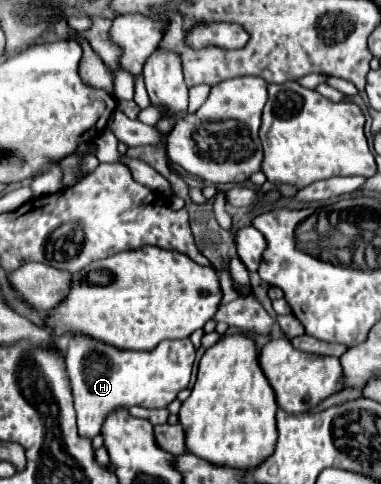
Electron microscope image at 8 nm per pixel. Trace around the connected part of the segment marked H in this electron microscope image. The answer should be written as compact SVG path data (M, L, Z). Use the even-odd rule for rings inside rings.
M75 336L69 342L65 366L75 398L79 436L95 438L107 412L115 408L167 408L167 404L175 400L177 392L187 388L193 360L195 348L189 338L165 340L151 352L123 352L119 348L111 348L109 344Z

